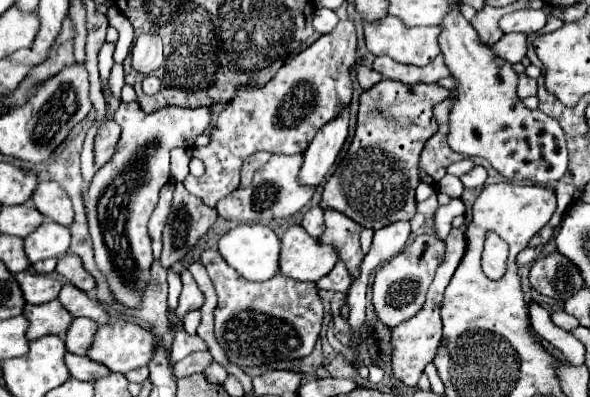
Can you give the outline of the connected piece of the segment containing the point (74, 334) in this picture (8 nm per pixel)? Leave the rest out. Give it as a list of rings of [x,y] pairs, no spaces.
[[[76,317],[72,321],[66,337],[64,337],[68,351],[74,353],[74,355],[86,355],[88,349],[92,347],[92,343],[94,343],[96,329],[98,329],[98,325],[92,319]]]

